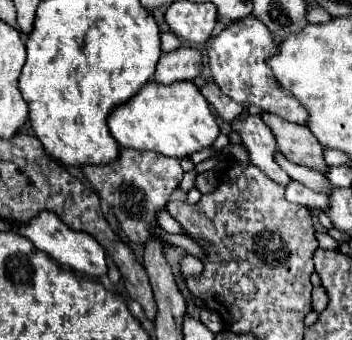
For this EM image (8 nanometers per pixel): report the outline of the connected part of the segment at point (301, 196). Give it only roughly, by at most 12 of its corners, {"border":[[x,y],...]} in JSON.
{"border":[[290,180],[286,200],[326,210],[326,196]]}

